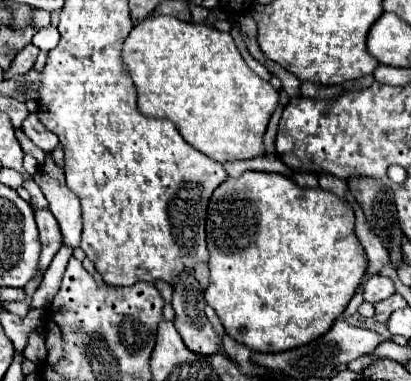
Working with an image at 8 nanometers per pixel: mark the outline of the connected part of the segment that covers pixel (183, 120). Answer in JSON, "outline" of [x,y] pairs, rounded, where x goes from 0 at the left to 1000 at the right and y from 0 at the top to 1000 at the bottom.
{"outline":[[[367,45],[328,66],[304,102],[299,171],[333,228],[338,291],[358,307],[406,307],[421,318],[445,365],[518,423],[543,428],[645,407],[640,354],[655,307],[674,286],[679,244],[601,176],[557,87],[538,87],[509,66],[450,60],[426,45]]]}

